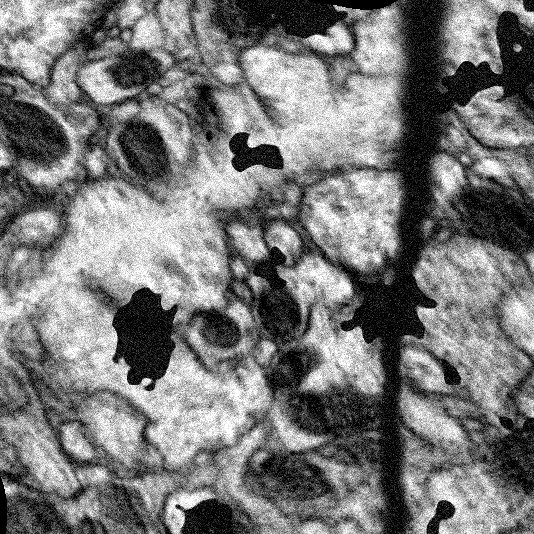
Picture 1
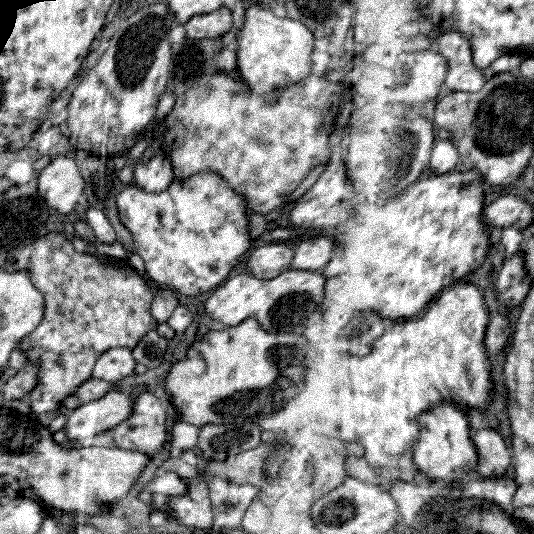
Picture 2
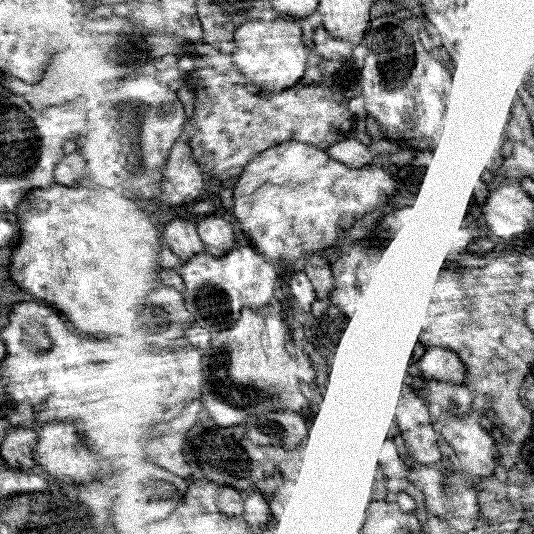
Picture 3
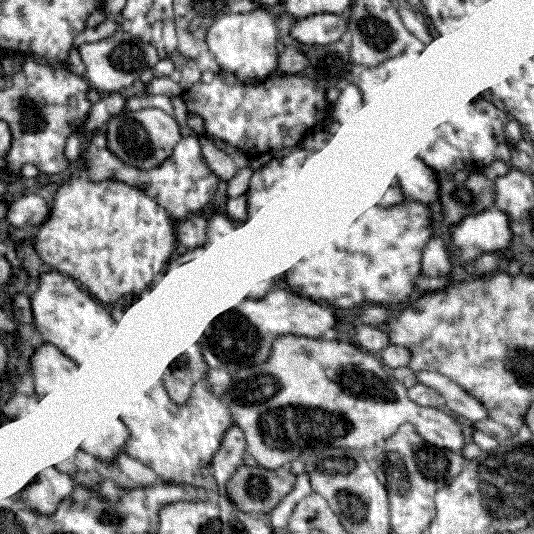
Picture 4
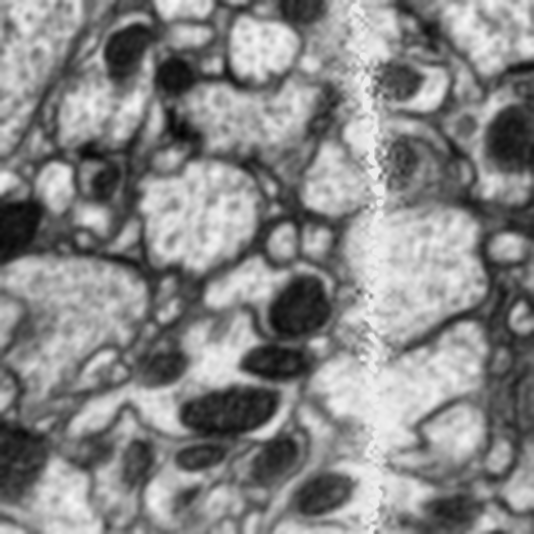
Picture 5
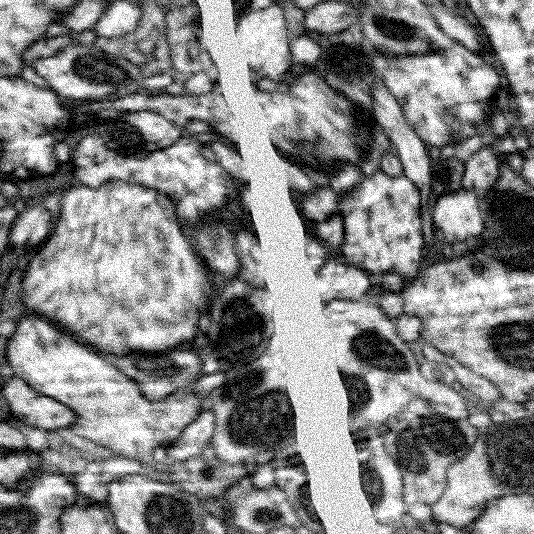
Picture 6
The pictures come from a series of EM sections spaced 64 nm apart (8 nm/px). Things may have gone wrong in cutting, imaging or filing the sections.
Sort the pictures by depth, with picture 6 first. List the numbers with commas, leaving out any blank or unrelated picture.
6, 4, 5, 1, 2, 3

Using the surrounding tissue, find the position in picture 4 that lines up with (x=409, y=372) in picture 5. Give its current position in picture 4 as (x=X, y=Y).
(x=98, y=330)

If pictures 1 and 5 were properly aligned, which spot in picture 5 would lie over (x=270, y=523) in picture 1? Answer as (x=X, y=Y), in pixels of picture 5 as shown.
(x=286, y=503)

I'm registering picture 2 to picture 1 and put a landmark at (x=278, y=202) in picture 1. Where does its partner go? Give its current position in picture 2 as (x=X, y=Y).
(x=272, y=224)

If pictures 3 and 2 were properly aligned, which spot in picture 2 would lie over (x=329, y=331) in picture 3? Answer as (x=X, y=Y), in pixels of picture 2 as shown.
(x=159, y=350)

